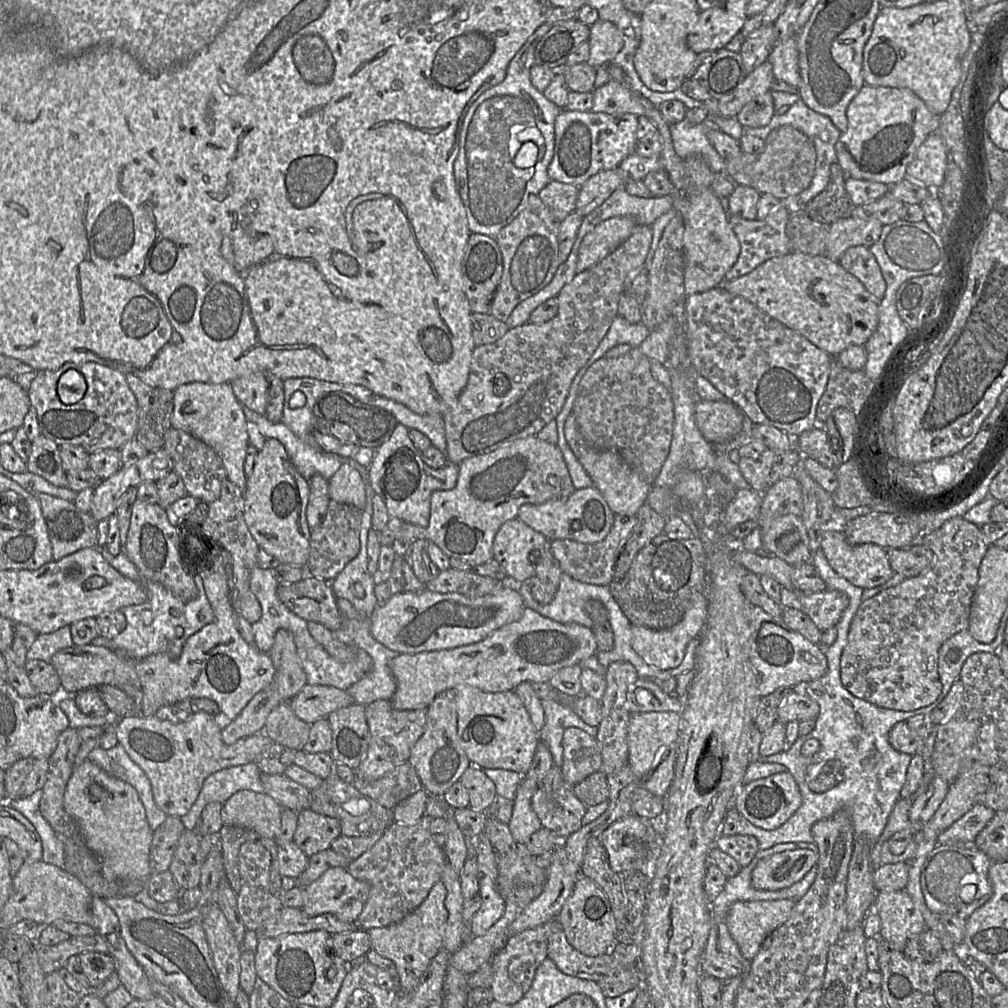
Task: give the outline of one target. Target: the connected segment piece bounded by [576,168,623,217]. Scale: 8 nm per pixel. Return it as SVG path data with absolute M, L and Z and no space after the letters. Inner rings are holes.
M618 168L604 170L591 176L579 187L577 212L582 217L590 214L622 184L623 181Z

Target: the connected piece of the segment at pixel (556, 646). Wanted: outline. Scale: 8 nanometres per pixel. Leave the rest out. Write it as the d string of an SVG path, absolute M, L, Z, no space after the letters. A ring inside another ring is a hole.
M524 608L518 620L504 625L477 643L447 650L399 654L390 662L390 669L397 683L390 702L398 710L426 709L439 693L456 687L471 687L485 693L496 694L513 691L521 683L548 685L550 679L560 670L583 665L597 652L592 628L577 623L559 623L533 609Z

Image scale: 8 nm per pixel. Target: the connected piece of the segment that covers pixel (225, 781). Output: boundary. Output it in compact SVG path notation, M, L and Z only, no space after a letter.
M256 762L221 769L209 775L203 782L201 791L192 808L180 817L186 829L198 832L203 808L210 802L225 803L240 790L265 793L261 783L261 770Z

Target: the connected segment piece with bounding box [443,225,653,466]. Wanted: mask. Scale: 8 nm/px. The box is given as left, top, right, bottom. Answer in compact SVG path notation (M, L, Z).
M638 225L620 246L596 265L576 273L555 297L557 314L544 323L526 323L509 328L496 342L477 346L472 353L467 384L455 405L443 414L447 461L459 465L474 456L495 451L518 439L535 436L561 412L569 388L618 316L619 299L625 282L644 270L653 235L650 226Z

